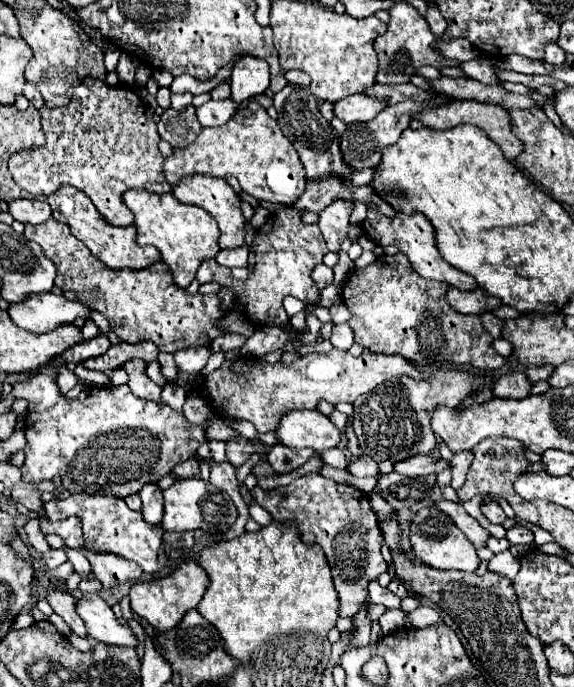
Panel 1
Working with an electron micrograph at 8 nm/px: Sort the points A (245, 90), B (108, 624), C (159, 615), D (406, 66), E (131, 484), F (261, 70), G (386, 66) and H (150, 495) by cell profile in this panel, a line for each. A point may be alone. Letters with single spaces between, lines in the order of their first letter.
A F
B
C
D G
E
H

